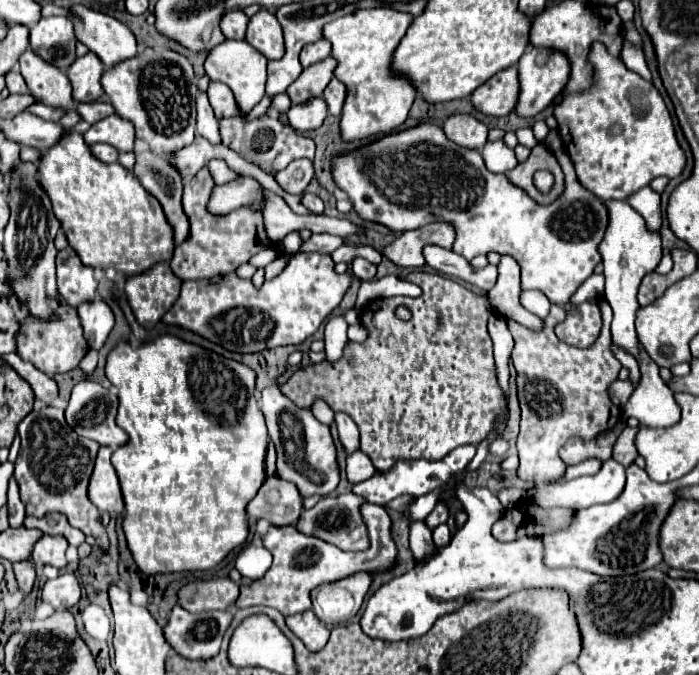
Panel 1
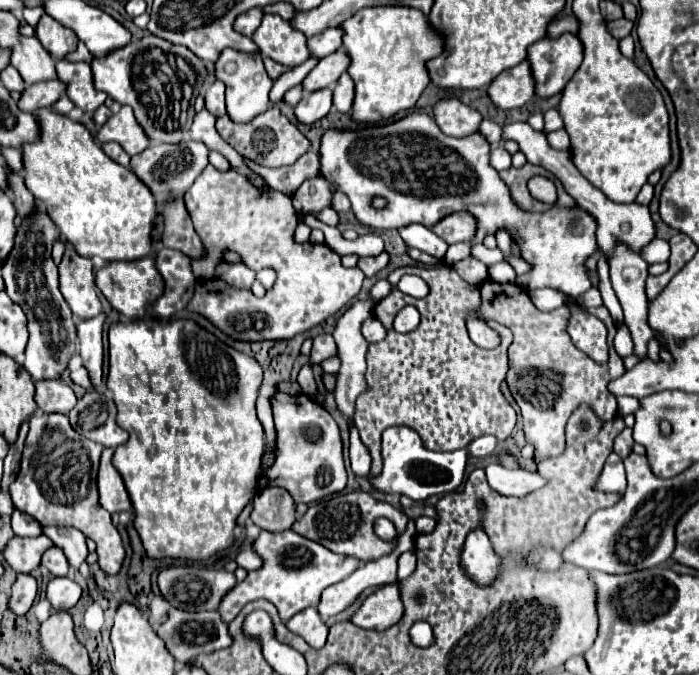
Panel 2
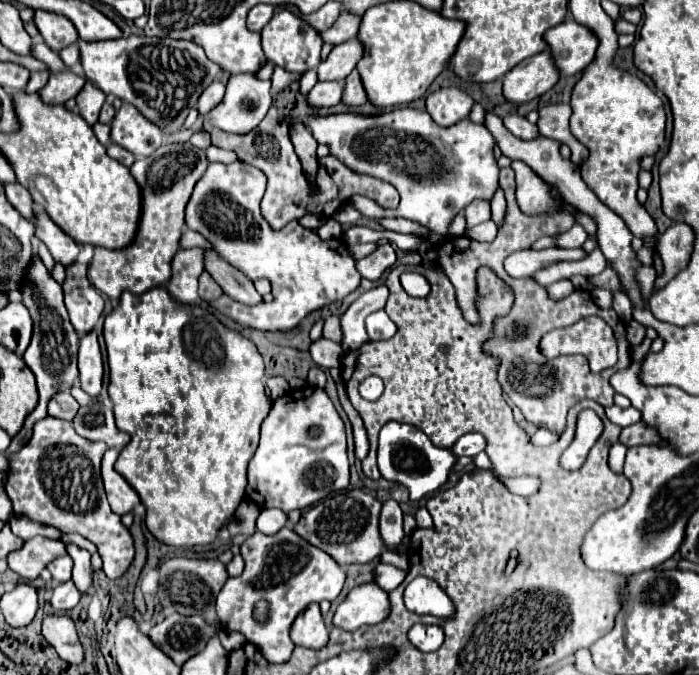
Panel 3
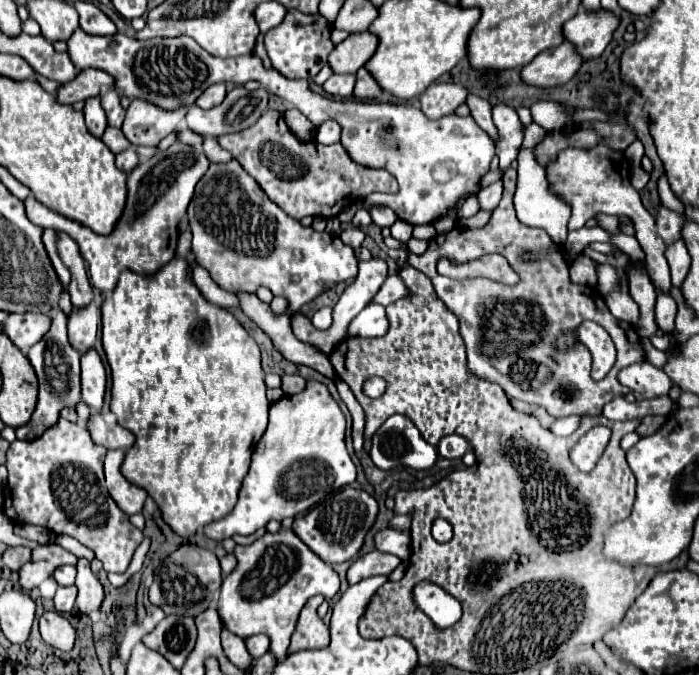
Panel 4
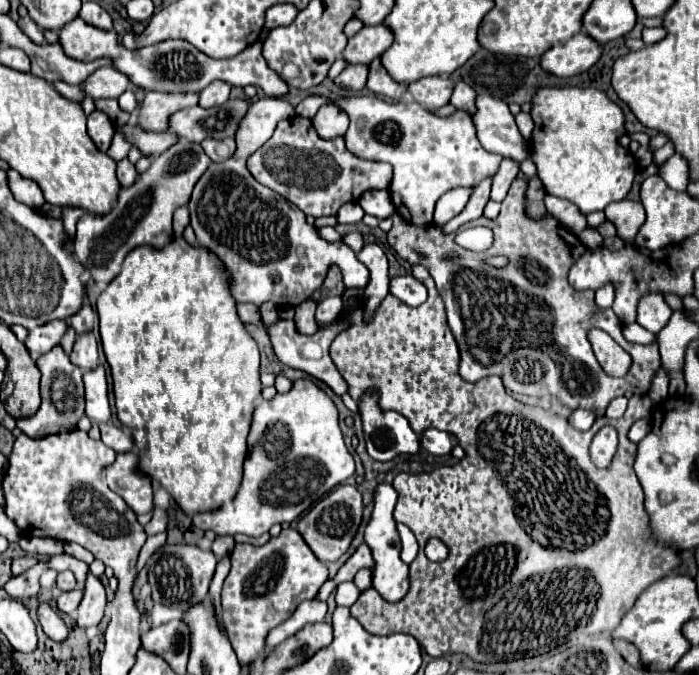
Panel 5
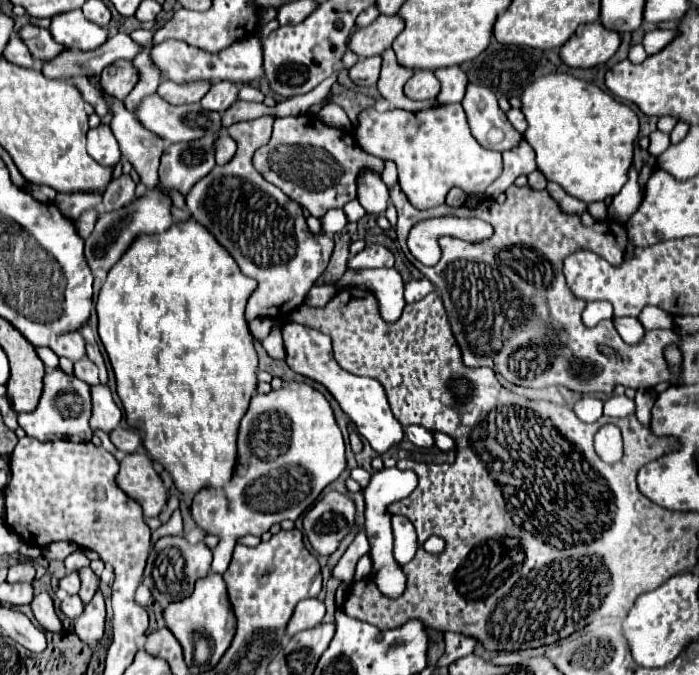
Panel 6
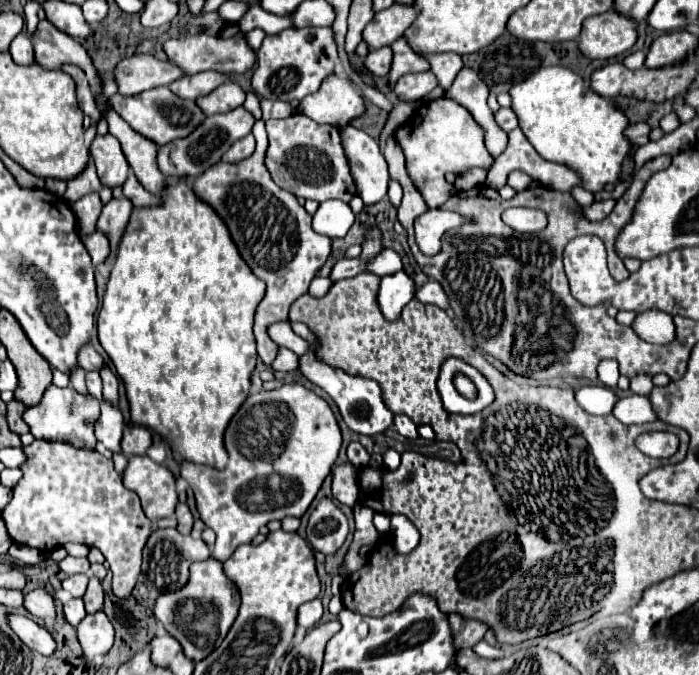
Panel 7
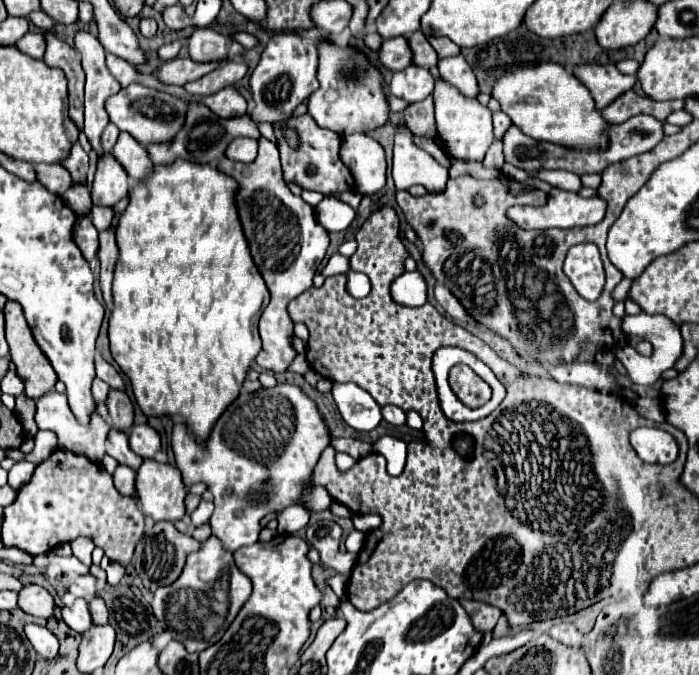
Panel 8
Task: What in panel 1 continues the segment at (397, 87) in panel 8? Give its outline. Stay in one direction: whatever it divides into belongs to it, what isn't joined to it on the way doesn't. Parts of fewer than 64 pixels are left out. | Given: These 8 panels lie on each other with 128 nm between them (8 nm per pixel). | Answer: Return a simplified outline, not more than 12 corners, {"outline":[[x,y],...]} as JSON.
{"outline":[[470,114],[448,116],[442,130],[466,148],[484,148],[488,128]]}

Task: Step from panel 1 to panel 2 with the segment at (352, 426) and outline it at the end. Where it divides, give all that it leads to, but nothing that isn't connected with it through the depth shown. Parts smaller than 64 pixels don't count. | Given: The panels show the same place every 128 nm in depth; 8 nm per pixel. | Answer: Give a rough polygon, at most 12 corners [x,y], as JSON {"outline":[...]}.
{"outline":[[358,300],[338,320],[332,336],[342,362],[334,396],[346,418],[354,416],[364,380],[362,322],[374,302]]}

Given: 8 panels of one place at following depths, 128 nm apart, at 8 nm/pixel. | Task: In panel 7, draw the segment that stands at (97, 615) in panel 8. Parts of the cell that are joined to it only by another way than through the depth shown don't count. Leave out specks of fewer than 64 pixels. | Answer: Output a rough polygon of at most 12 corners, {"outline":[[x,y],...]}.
{"outline":[[90,576],[84,604],[88,614],[102,610],[104,592],[100,580]]}

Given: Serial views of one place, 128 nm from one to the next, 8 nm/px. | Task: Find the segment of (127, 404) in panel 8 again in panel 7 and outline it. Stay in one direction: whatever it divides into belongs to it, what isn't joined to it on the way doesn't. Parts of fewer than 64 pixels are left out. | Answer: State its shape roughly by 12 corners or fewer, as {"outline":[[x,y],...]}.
{"outline":[[104,366],[104,400],[118,406],[118,378]]}

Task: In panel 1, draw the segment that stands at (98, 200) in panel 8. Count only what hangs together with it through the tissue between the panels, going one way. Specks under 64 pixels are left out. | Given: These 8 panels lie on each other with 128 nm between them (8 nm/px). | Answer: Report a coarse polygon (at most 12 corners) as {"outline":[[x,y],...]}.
{"outline":[[94,54],[76,58],[68,68],[72,98],[96,102],[104,90],[104,66]]}

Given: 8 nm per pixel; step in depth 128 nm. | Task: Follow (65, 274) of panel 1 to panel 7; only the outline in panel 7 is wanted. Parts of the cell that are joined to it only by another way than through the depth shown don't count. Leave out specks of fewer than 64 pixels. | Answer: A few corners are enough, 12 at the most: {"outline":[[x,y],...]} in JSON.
{"outline":[[88,372],[86,386],[94,398],[102,400],[100,374]]}

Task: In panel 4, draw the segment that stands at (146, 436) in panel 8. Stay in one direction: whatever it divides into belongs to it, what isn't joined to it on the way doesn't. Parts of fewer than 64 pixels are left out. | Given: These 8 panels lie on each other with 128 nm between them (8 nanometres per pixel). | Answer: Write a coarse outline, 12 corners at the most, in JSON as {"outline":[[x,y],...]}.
{"outline":[[92,414],[88,432],[108,450],[128,450],[132,432]]}

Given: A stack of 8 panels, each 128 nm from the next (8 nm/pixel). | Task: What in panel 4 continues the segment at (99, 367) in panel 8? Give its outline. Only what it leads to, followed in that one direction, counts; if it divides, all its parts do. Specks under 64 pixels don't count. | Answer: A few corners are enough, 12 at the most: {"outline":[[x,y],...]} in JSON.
{"outline":[[10,314],[4,334],[24,352],[50,330],[46,314]]}

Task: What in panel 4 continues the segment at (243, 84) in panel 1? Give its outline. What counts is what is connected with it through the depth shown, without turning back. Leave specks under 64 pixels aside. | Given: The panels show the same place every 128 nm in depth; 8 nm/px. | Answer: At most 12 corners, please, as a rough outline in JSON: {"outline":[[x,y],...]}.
{"outline":[[234,88],[212,110],[186,114],[200,136],[224,136],[258,122],[268,92]]}

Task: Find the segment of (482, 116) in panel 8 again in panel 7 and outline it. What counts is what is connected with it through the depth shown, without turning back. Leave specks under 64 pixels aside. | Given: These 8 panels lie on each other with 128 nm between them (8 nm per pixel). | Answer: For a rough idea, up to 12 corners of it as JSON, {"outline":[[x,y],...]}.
{"outline":[[446,96],[424,102],[396,140],[430,210],[446,172],[494,162],[484,128]]}

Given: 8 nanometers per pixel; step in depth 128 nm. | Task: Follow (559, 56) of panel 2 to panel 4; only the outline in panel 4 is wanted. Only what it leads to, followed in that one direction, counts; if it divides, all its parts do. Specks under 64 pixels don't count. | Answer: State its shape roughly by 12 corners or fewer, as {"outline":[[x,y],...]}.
{"outline":[[580,6],[564,24],[584,60],[604,52],[620,16]]}

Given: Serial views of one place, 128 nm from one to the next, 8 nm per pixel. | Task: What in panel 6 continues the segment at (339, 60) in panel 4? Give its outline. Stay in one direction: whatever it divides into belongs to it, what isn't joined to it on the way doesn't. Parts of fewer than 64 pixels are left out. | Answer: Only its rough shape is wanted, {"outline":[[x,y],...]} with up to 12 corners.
{"outline":[[380,14],[356,30],[350,48],[360,56],[388,50],[404,20]]}

